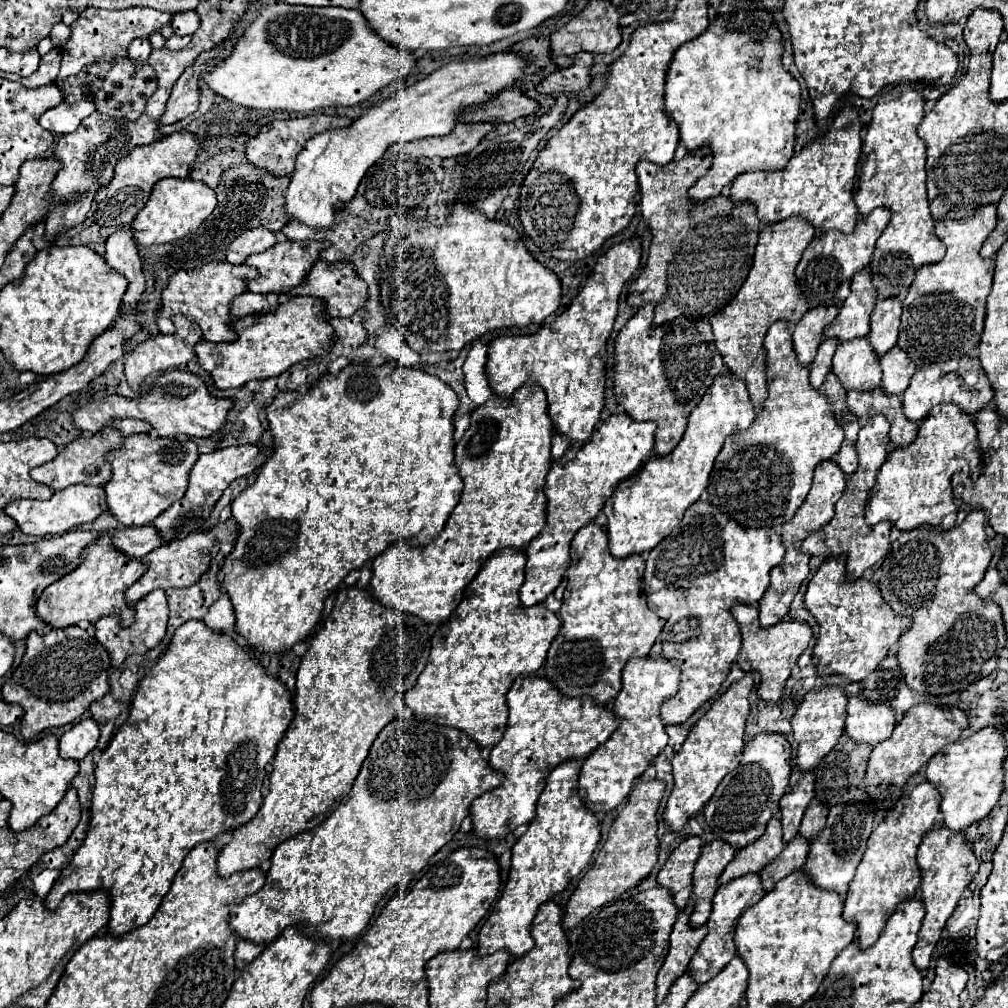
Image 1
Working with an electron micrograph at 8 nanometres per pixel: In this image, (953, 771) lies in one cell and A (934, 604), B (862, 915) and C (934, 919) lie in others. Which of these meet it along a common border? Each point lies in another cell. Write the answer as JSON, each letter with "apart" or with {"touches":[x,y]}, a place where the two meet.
{"A":"apart","B":{"touches":[936,788]},"C":{"touches":[951,830]}}

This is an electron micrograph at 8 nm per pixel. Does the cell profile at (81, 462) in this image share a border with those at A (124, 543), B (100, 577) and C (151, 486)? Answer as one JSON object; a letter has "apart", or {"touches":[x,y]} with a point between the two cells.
{"A":"apart","B":"apart","C":{"touches":[109,465]}}

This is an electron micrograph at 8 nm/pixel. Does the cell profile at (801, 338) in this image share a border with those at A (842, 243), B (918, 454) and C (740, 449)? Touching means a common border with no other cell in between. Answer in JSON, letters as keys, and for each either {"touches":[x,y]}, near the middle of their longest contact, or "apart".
{"A":{"touches":[826,306]},"B":"apart","C":{"touches":[794,350]}}

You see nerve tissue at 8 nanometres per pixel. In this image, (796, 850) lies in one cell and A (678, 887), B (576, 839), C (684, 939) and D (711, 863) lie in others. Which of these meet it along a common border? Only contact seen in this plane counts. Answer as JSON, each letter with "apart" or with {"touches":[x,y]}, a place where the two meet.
{"A":"apart","B":"apart","C":"apart","D":"apart"}

